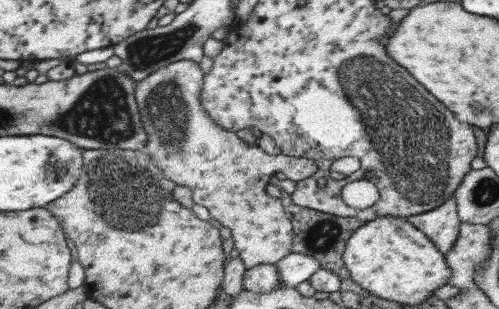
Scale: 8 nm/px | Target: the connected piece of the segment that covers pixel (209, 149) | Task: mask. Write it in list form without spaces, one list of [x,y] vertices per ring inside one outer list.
[[[182,60],[154,72],[145,80],[137,83],[137,103],[141,110],[142,122],[149,132],[150,140],[144,148],[145,153],[161,167],[166,178],[177,182],[177,186],[188,186],[194,190],[194,202],[204,206],[210,216],[222,226],[228,227],[235,241],[235,248],[246,270],[262,264],[276,265],[293,253],[294,226],[293,219],[285,211],[281,197],[270,196],[266,192],[275,172],[282,172],[294,182],[308,180],[316,172],[316,163],[312,159],[293,157],[280,153],[270,155],[262,148],[248,146],[236,131],[226,129],[212,118],[202,107],[202,86],[206,73],[202,72],[198,62]]]

